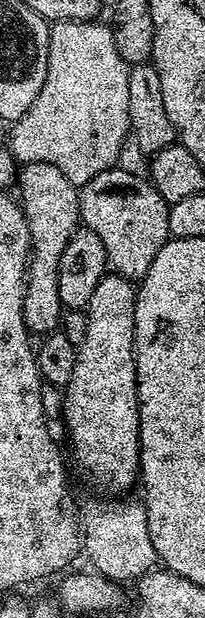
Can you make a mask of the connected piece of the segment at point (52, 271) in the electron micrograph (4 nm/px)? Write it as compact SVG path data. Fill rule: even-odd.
M31 162L24 165L19 172L19 188L20 184L19 203L24 208L29 223L31 249L23 298L23 318L30 333L48 334L63 320L59 298L59 258L63 258L67 242L71 242L81 224L77 201L79 188L65 177L59 166L51 166L51 162Z

